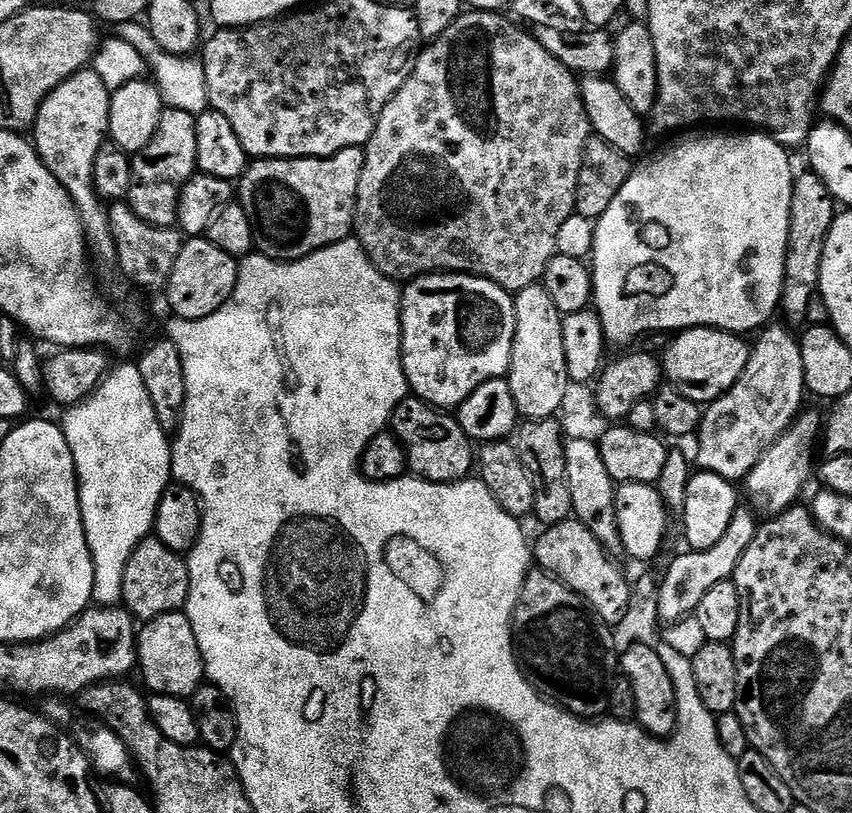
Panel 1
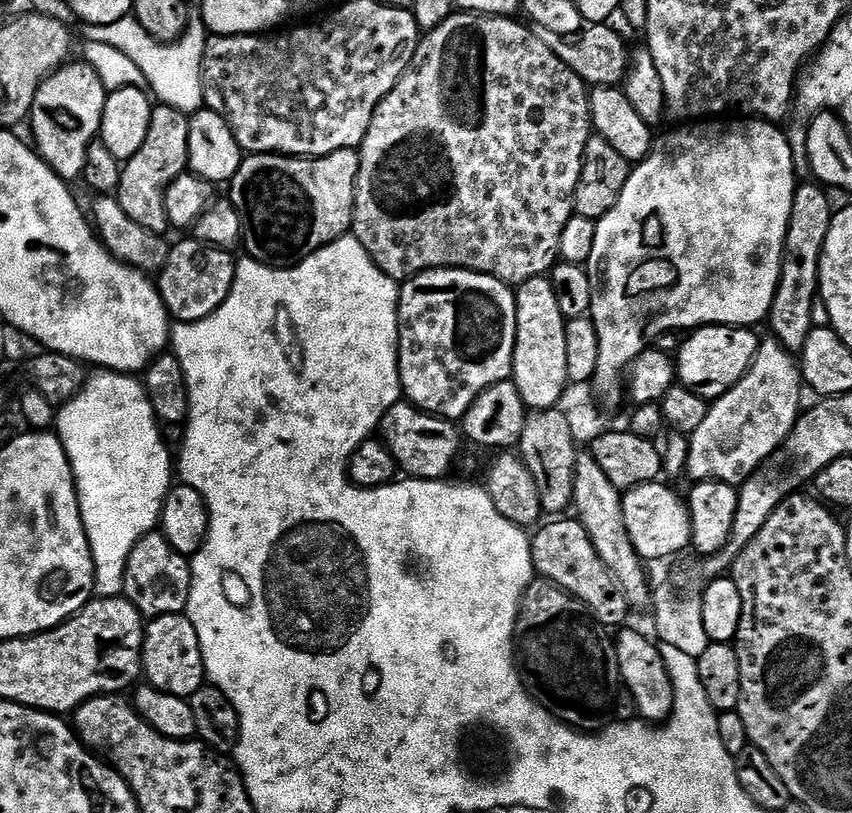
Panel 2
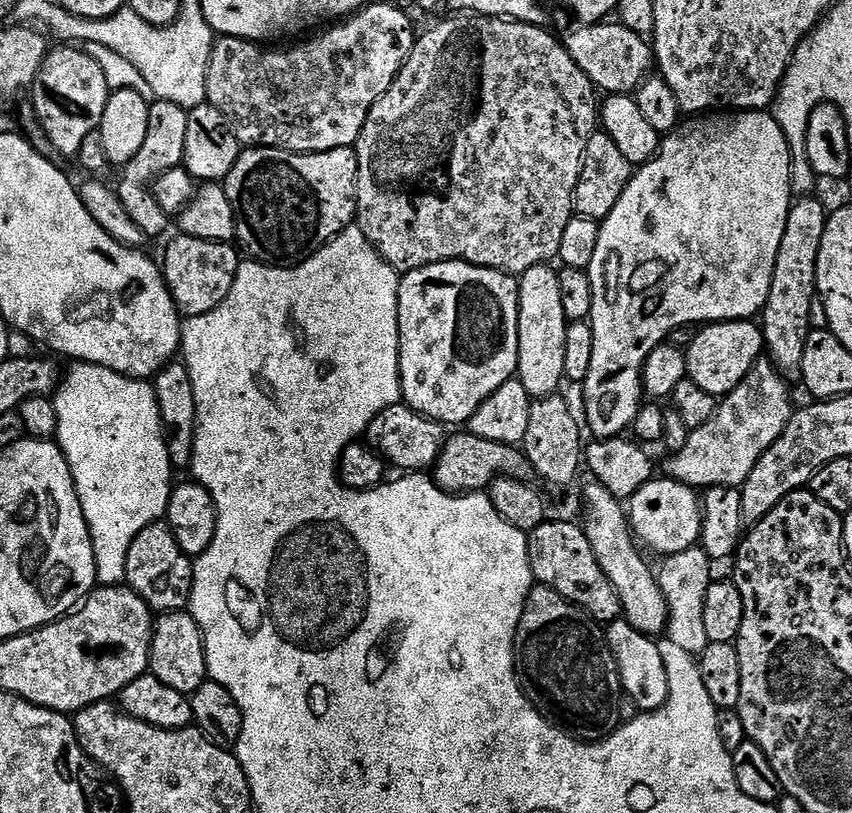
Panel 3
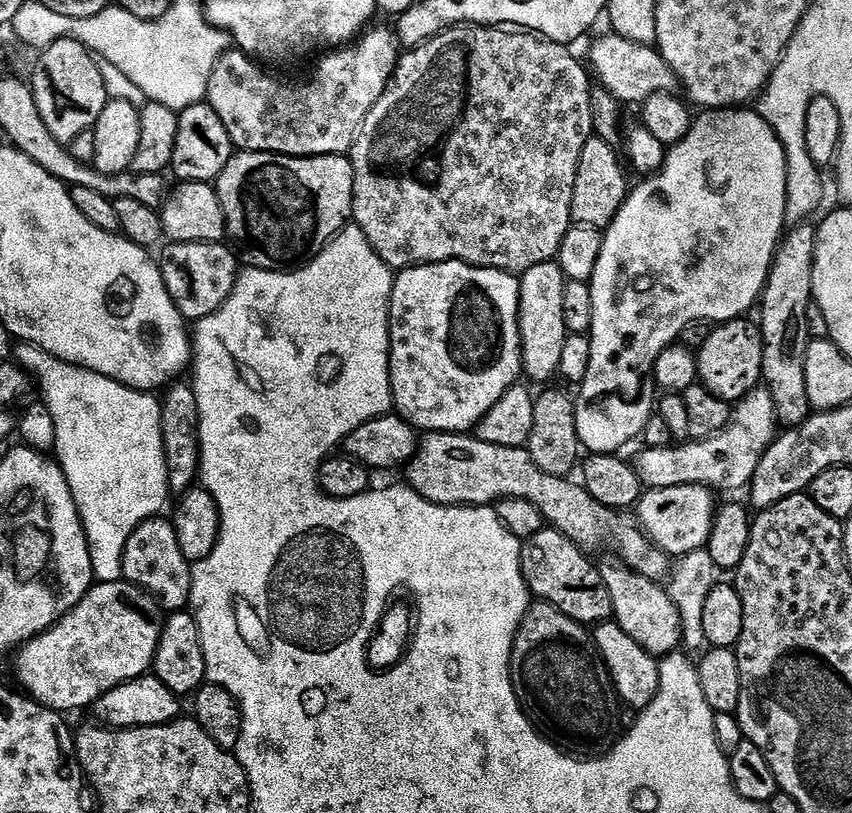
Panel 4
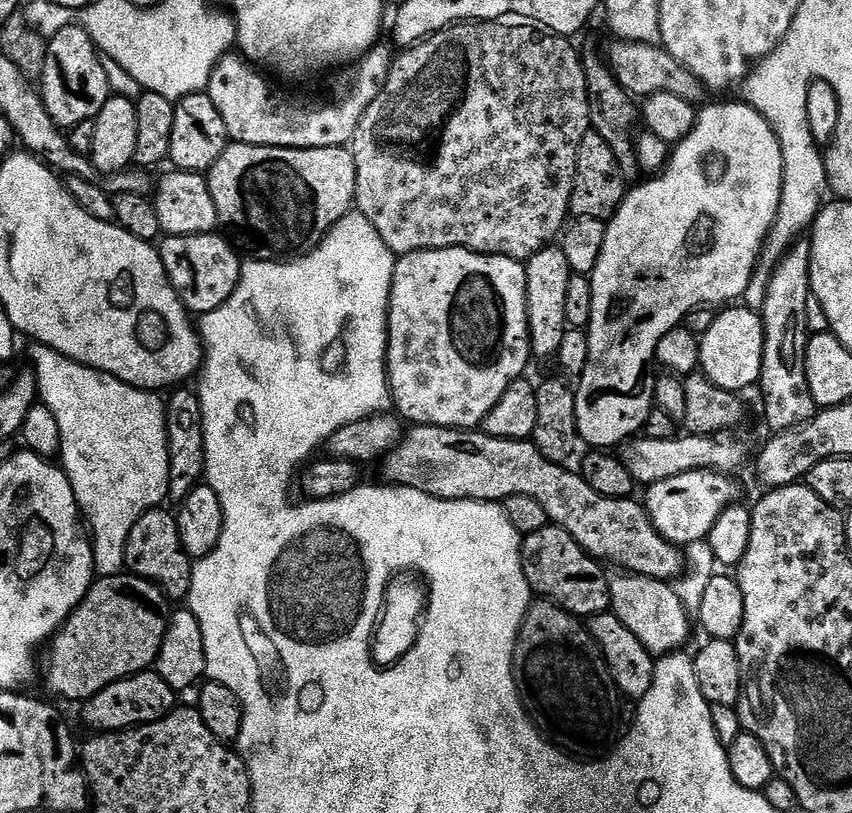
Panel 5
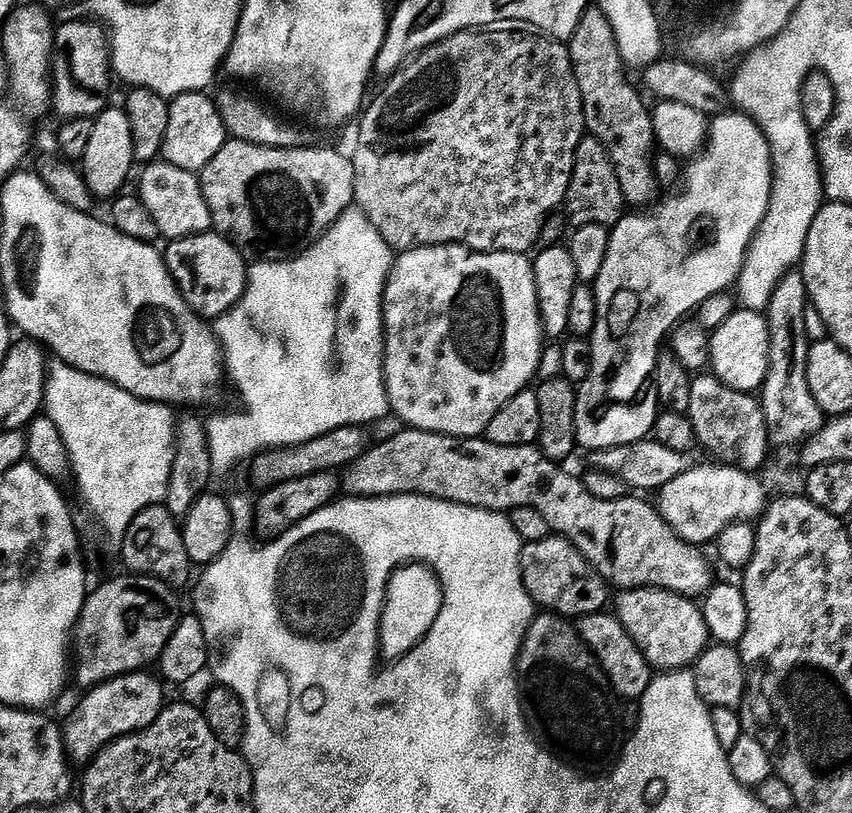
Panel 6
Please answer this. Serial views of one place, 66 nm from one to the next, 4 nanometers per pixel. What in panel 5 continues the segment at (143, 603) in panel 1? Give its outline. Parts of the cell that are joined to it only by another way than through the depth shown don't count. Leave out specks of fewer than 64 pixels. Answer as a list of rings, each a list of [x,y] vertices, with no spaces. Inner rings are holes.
[[[163,507],[154,508],[134,522],[134,530],[130,530],[130,538],[126,542],[124,563],[131,575],[155,584],[169,601],[183,601],[190,590],[194,561],[184,552],[175,515],[164,511]]]

